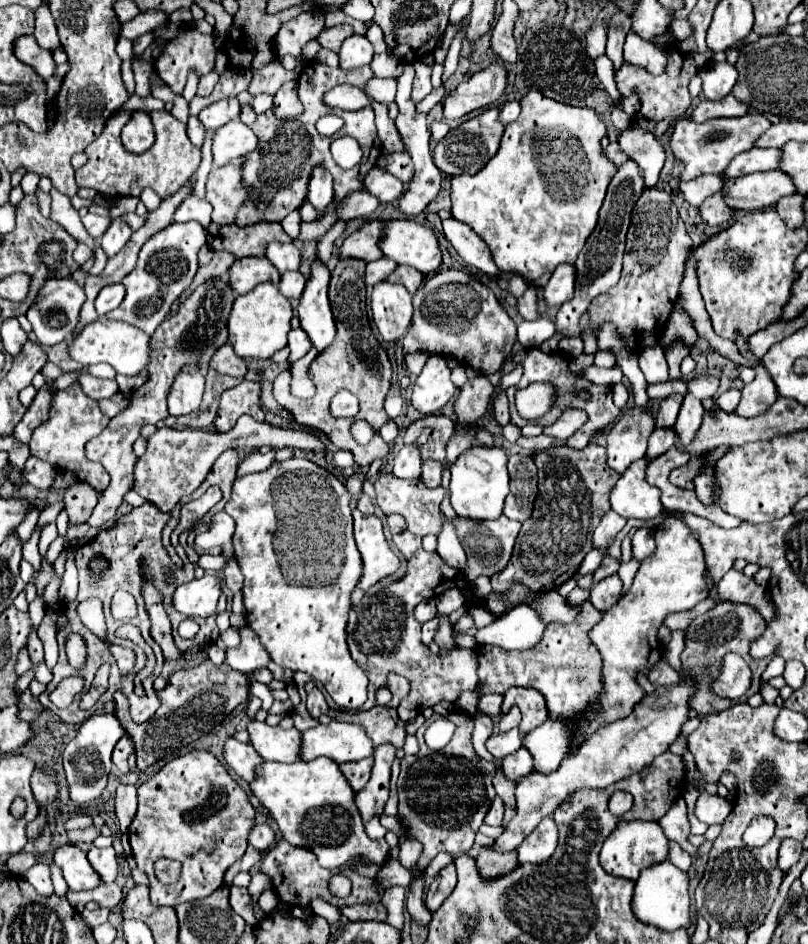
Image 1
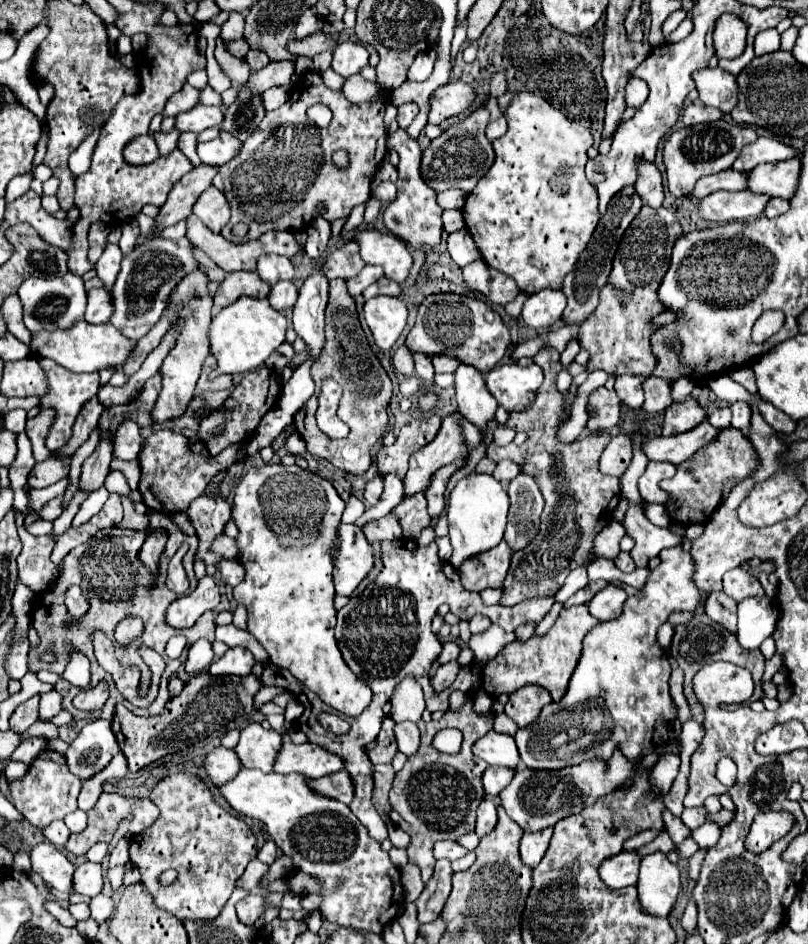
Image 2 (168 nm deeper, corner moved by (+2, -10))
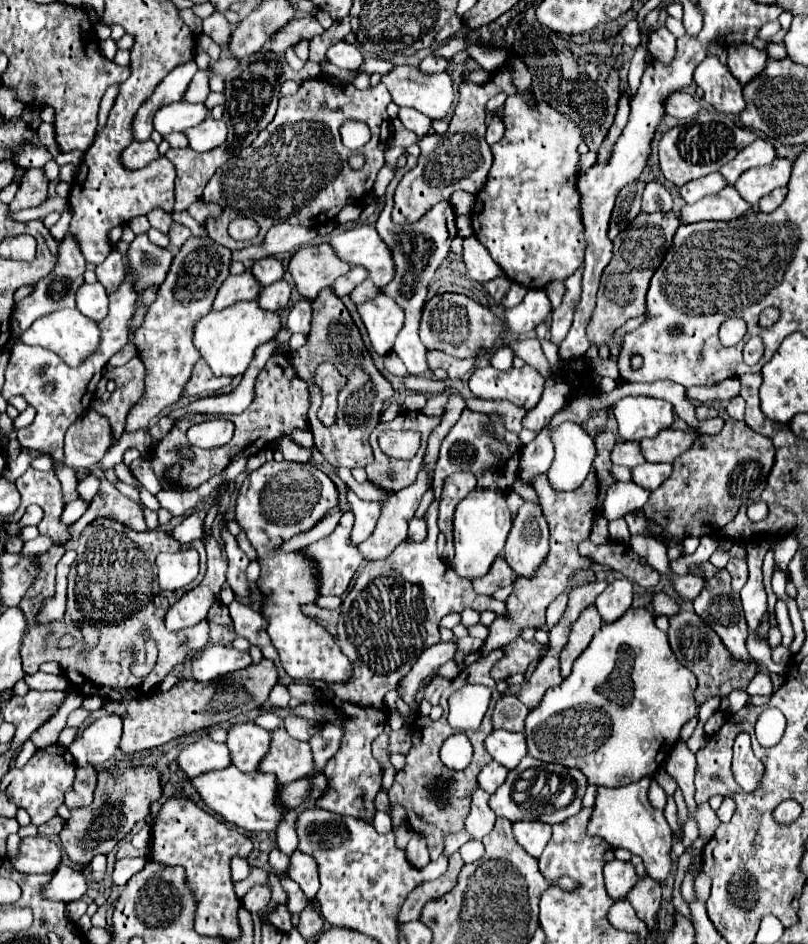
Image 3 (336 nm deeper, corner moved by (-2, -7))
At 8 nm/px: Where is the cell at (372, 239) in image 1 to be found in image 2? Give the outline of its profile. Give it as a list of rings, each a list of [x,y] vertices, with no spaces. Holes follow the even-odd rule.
[[[345,242],[341,248],[337,248],[335,252],[331,252],[323,260],[321,270],[327,276],[327,280],[335,280],[335,278],[349,280],[363,266],[365,266],[365,262],[361,262],[361,258],[357,254],[357,242]]]

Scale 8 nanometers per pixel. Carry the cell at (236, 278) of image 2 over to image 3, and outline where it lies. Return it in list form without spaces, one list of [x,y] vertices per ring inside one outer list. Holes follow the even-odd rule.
[[[245,271],[241,275],[229,275],[223,285],[217,291],[213,309],[225,309],[237,301],[257,301],[261,293],[261,285],[257,283],[257,279],[253,279],[251,271]]]

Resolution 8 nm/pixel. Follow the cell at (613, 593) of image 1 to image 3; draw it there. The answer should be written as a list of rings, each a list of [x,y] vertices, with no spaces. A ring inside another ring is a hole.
[[[615,579],[597,597],[595,605],[605,623],[617,621],[633,603],[633,585],[629,579]]]

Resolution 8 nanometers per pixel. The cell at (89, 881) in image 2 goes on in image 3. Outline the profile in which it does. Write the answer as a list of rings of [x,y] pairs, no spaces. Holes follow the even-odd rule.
[[[61,865],[59,871],[53,875],[51,883],[45,887],[45,897],[69,903],[83,899],[87,891],[89,891],[89,883],[83,871],[75,871],[67,865]]]

